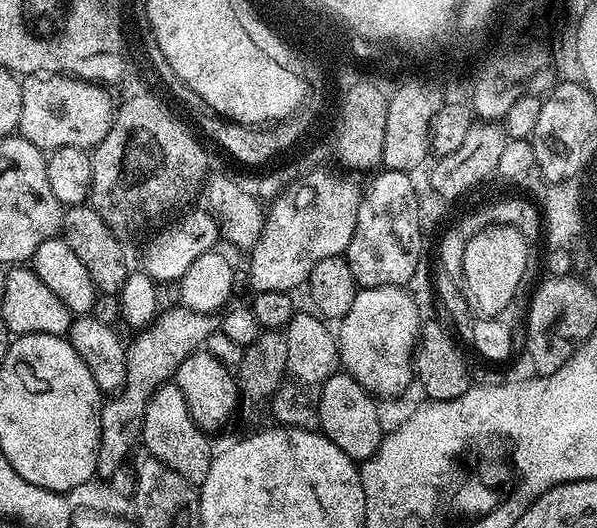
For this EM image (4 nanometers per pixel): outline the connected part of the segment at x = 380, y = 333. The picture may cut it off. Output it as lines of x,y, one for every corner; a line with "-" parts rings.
381,286
380,288
359,289
352,300
352,308
337,323
338,357
345,373
351,374
359,384
375,396
390,398
393,394
402,394
416,378
416,347
424,318
418,315
418,306
409,294
409,289
400,286

